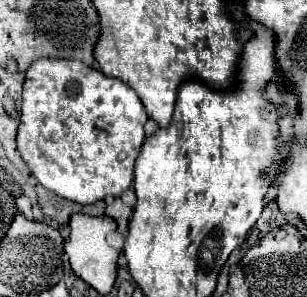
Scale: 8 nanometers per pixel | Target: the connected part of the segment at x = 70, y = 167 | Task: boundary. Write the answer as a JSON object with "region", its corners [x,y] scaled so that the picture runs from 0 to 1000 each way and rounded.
{"region":[[[127,199],[114,205],[94,232],[88,232],[88,259],[81,259],[81,279],[75,279],[75,367],[68,367],[68,414],[62,414],[62,441],[55,441],[55,502],[68,515],[68,529],[81,535],[81,549],[94,556],[94,569],[107,576],[107,589],[121,596],[121,609],[186,650],[192,663],[212,663],[225,677],[244,677],[244,684],[264,684],[264,690],[283,690],[283,684],[309,684],[309,677],[329,677],[342,663],[388,663],[394,650],[407,650],[427,616],[433,616],[433,562],[440,562],[440,542],[453,529],[453,508],[459,508],[459,488],[472,475],[472,441],[466,441],[466,421],[479,407],[479,380],[472,380],[472,360],[466,347],[446,333],[440,306],[427,306],[427,293],[414,293],[407,279],[394,279],[388,266],[375,259],[342,259],[329,239],[316,232],[296,232],[283,219],[270,219],[264,205],[218,205],[218,199]]]}

